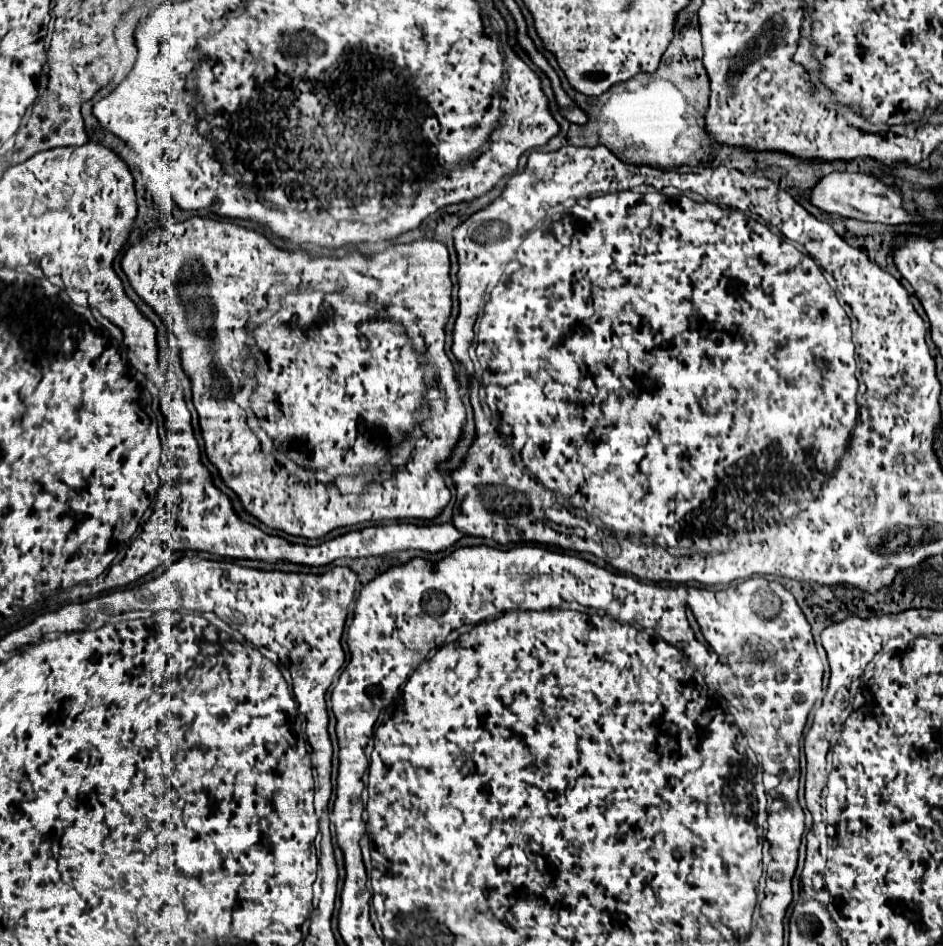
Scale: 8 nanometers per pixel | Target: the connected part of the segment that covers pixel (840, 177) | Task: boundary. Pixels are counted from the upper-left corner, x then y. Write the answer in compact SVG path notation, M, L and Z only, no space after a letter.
M830 173L822 177L810 193L810 203L816 205L818 209L826 213L836 213L842 217L852 217L860 221L874 221L874 223L884 223L884 225L900 225L900 223L922 223L918 217L910 217L902 209L902 199L900 195L880 183L878 179L866 175L866 173Z

